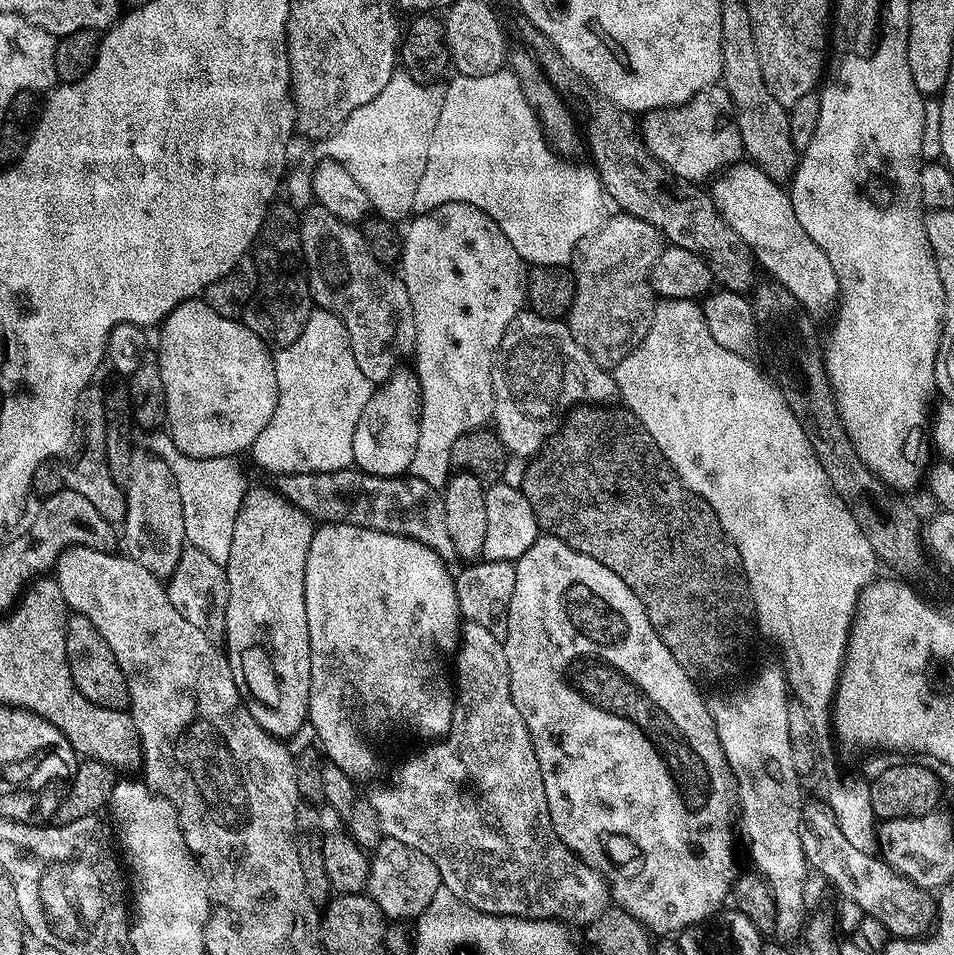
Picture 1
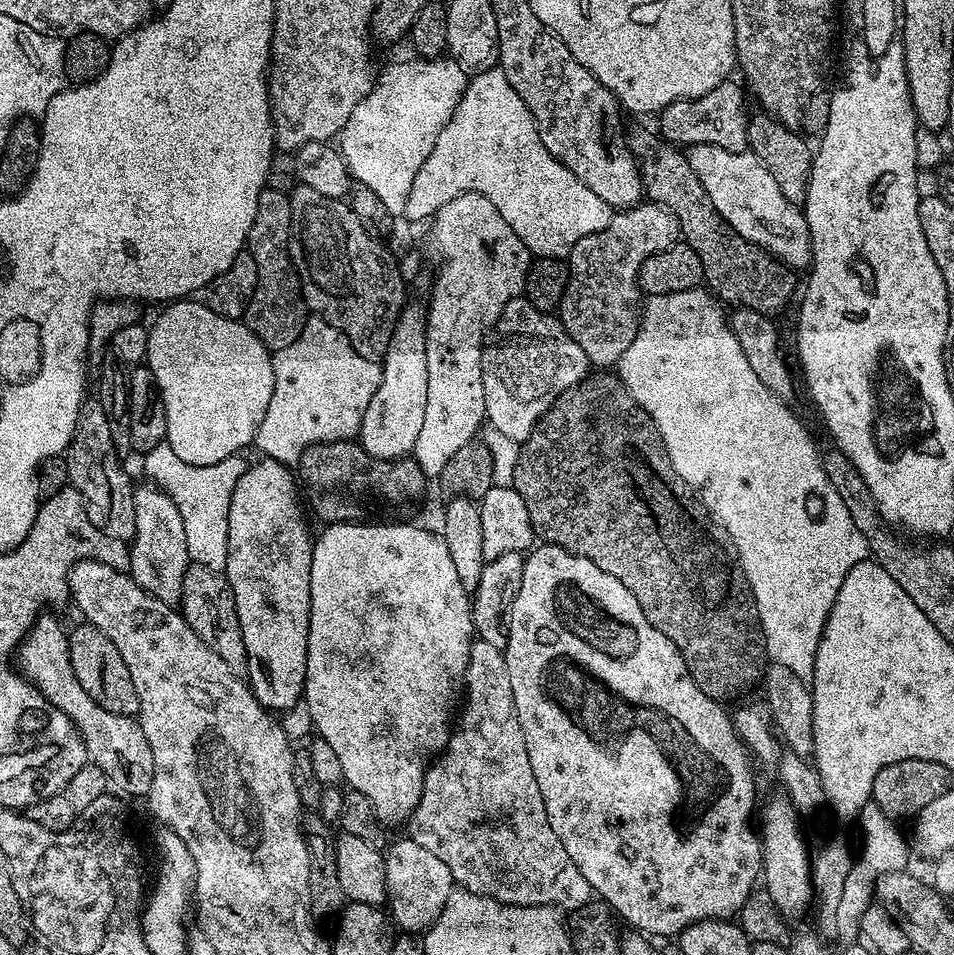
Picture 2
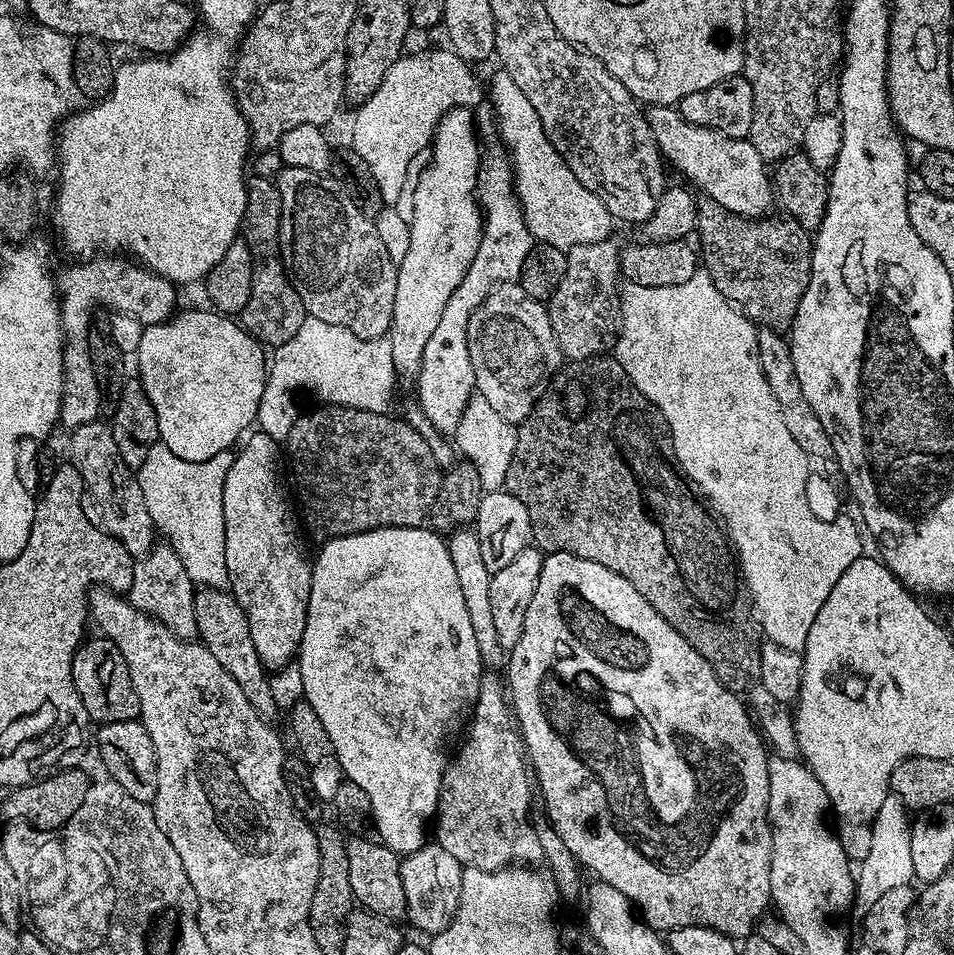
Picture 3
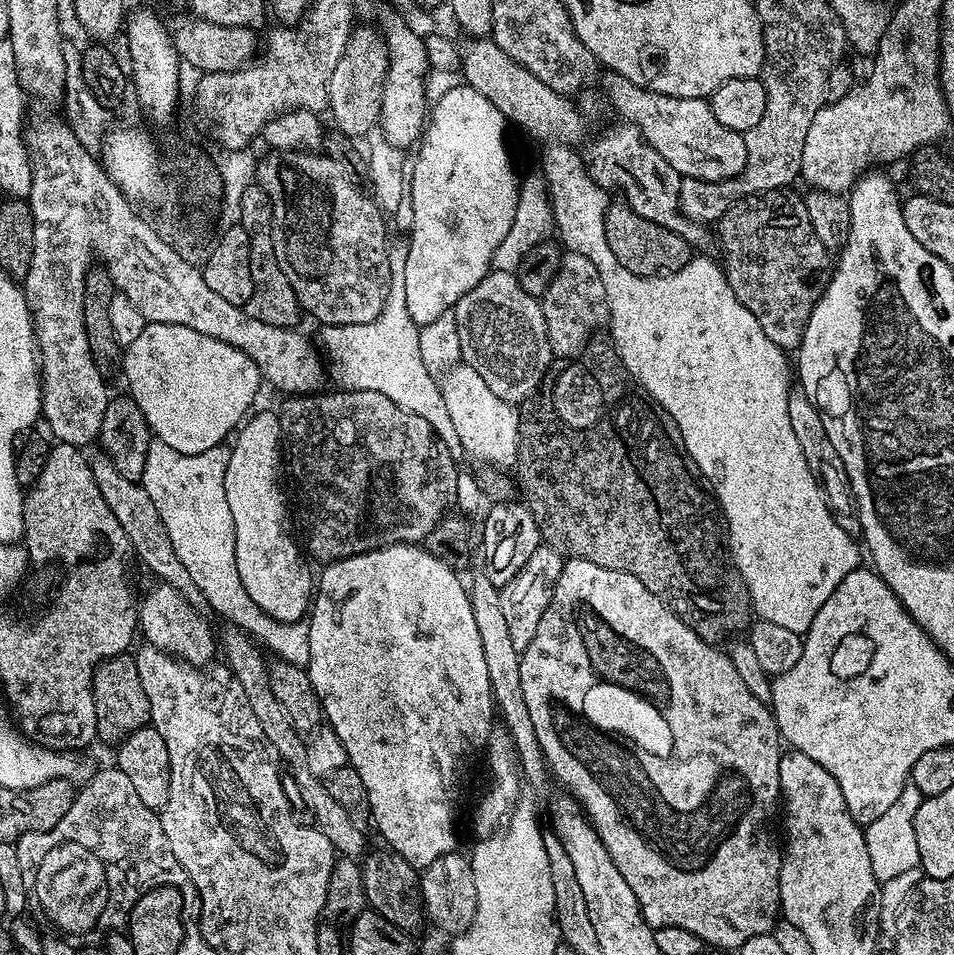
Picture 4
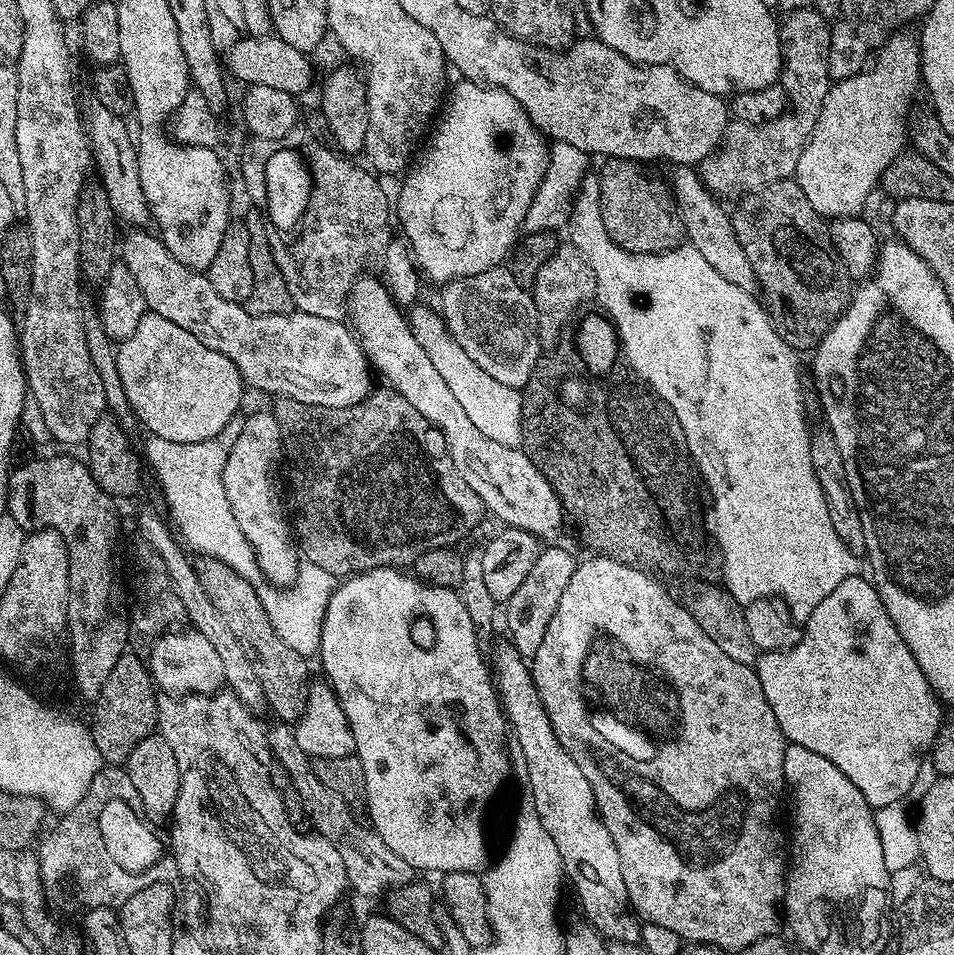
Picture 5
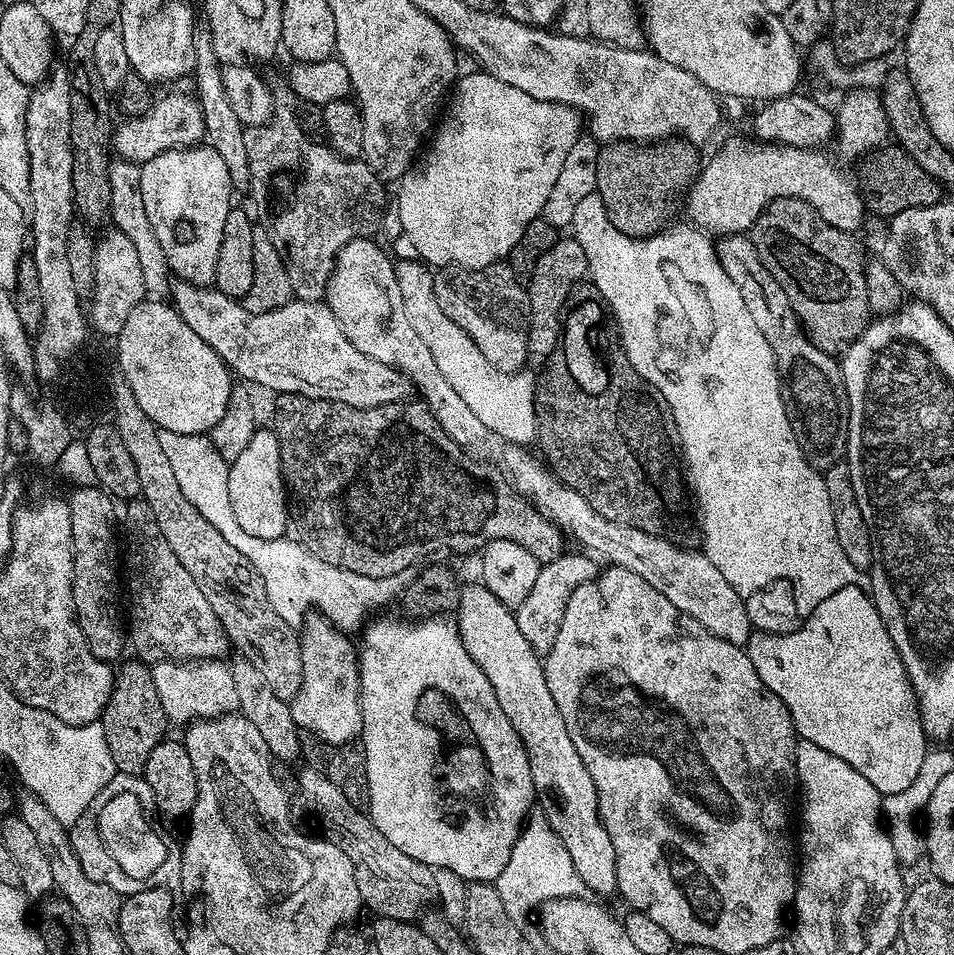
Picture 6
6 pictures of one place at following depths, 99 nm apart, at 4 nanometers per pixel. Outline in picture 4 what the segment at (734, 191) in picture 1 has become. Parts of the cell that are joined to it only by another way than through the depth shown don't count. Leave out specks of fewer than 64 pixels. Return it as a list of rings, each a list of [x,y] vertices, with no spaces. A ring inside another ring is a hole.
[[[615,74],[605,75],[604,92],[621,121],[635,124],[636,128],[678,170],[680,177],[699,176],[701,180],[731,180],[743,173],[748,155],[741,133],[730,130],[718,122],[707,99],[674,98],[634,86],[626,78]]]

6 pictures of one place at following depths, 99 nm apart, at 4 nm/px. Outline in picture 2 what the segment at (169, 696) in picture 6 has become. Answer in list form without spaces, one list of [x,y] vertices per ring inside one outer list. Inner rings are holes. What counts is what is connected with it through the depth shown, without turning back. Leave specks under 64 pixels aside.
[[[151,482],[137,487],[134,491],[134,534],[130,541],[130,575],[132,580],[163,604],[179,605],[182,582],[189,566],[188,547],[186,546],[186,526],[182,526],[182,514],[161,488]]]

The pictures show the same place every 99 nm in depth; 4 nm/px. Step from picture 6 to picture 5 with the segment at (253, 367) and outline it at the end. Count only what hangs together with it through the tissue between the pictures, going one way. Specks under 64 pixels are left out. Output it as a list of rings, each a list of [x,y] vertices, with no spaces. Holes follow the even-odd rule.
[[[148,230],[129,231],[132,233],[125,240],[123,237],[118,252],[122,257],[122,263],[128,267],[130,274],[134,274],[134,282],[138,282],[138,290],[142,290],[145,309],[149,312],[157,312],[162,318],[167,318],[170,322],[174,322],[174,326],[182,326],[182,330],[190,330],[190,334],[194,334],[194,338],[198,338],[198,342],[202,342],[202,346],[210,346],[210,350],[218,350],[222,354],[226,354],[226,358],[230,358],[230,362],[234,362],[234,366],[238,366],[240,376],[249,389],[257,388],[260,392],[273,392],[273,397],[276,398],[285,396],[286,398],[294,398],[298,402],[330,406],[331,408],[352,406],[365,400],[374,391],[374,383],[372,384],[374,372],[369,365],[368,356],[365,354],[364,349],[361,348],[360,341],[356,339],[351,327],[344,320],[314,318],[314,314],[306,314],[299,310],[293,310],[286,314],[274,314],[273,316],[255,316],[250,314],[244,304],[235,304],[226,298],[222,298],[222,294],[218,294],[218,290],[214,290],[214,286],[210,286],[208,277],[203,271],[190,266],[182,266],[182,262],[178,262],[178,258],[174,258],[174,254],[170,254],[170,250],[166,250],[166,246],[159,235],[152,233],[151,236],[150,233],[144,231]]]

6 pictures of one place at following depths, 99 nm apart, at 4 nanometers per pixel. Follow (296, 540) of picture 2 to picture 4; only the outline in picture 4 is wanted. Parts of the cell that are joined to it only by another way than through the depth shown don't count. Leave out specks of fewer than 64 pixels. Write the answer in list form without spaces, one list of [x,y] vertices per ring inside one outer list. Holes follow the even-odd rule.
[[[275,411],[255,412],[235,433],[230,466],[226,466],[226,506],[234,518],[234,558],[238,578],[256,605],[281,624],[296,624],[305,619],[314,599],[314,572],[312,576],[305,553],[302,548],[300,553],[292,537],[288,496],[284,493],[280,417]]]

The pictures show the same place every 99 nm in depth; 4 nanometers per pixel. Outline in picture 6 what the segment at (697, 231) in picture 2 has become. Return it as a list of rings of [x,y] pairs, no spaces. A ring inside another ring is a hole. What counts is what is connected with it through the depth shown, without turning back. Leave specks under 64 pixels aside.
[[[787,196],[766,205],[753,222],[750,235],[758,258],[762,258],[778,286],[786,290],[786,298],[790,298],[790,306],[811,344],[823,352],[836,354],[868,327],[866,256],[860,253],[853,233],[830,226],[830,222],[805,200]]]

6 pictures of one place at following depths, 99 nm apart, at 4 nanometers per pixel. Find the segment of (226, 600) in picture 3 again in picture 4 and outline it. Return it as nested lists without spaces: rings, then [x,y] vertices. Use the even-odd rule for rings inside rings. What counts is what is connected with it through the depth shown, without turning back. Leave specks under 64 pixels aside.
[[[224,626],[224,629],[221,632],[219,629],[218,632],[218,648],[222,656],[224,652],[223,663],[236,677],[238,686],[242,686],[242,694],[246,694],[246,702],[250,702],[250,710],[254,710],[254,718],[258,718],[258,726],[262,726],[266,738],[270,738],[274,750],[286,765],[294,782],[298,782],[298,794],[302,794],[302,805],[305,809],[308,808],[309,814],[312,815],[312,826],[326,836],[339,855],[353,859],[361,857],[367,849],[364,834],[352,821],[351,814],[344,809],[343,802],[324,785],[327,783],[321,777],[310,774],[310,766],[306,766],[305,737],[298,730],[294,730],[294,722],[290,722],[282,702],[278,702],[274,690],[270,690],[268,664],[260,654],[261,649],[257,641],[241,628]]]

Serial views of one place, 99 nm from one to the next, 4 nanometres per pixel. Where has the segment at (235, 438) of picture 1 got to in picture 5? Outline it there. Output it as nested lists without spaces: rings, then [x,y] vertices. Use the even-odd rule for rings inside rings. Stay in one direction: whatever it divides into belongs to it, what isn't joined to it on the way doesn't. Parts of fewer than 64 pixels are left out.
[[[145,311],[144,317],[141,318],[137,328],[134,329],[134,334],[130,334],[130,338],[119,341],[116,361],[118,362],[118,374],[122,378],[122,390],[126,390],[126,398],[130,398],[130,406],[136,411],[137,421],[143,427],[145,424],[151,435],[166,438],[166,442],[206,442],[207,440],[215,440],[226,426],[226,422],[230,422],[230,418],[234,418],[241,411],[240,399],[243,398],[244,392],[246,393],[246,385],[240,376],[238,366],[234,366],[234,362],[230,362],[230,358],[226,358],[226,354],[222,354],[218,350],[210,350],[210,346],[202,346],[202,342],[198,342],[198,338],[194,338],[194,334],[190,334],[190,330],[182,330],[182,326],[174,326],[174,322],[162,318],[157,312]]]

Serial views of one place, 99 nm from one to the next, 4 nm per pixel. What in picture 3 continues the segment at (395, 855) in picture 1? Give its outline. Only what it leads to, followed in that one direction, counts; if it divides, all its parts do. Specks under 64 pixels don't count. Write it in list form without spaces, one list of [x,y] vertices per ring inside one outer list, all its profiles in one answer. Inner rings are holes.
[[[435,842],[425,843],[416,852],[407,853],[400,861],[403,889],[406,892],[406,920],[420,932],[435,934],[446,930],[458,910],[462,865],[442,846]]]

